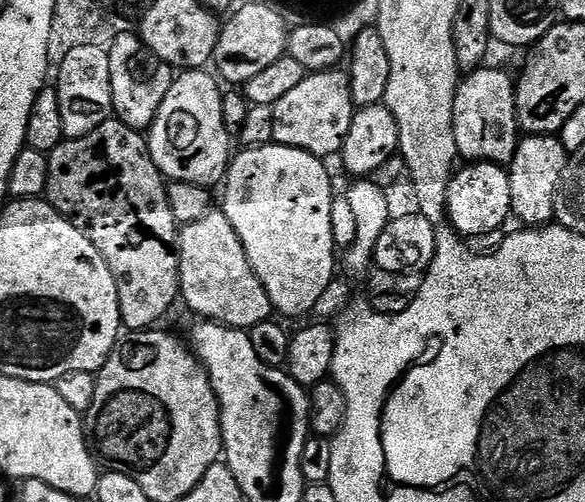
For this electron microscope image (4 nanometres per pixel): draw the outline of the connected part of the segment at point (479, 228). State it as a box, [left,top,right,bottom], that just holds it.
[447,163,511,237]

